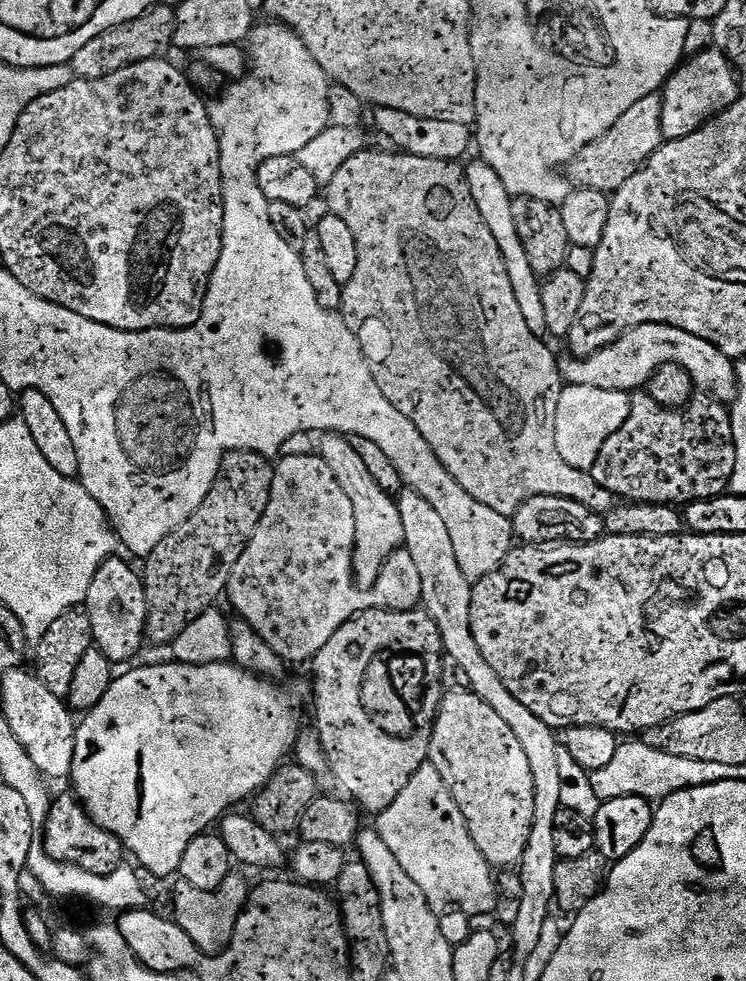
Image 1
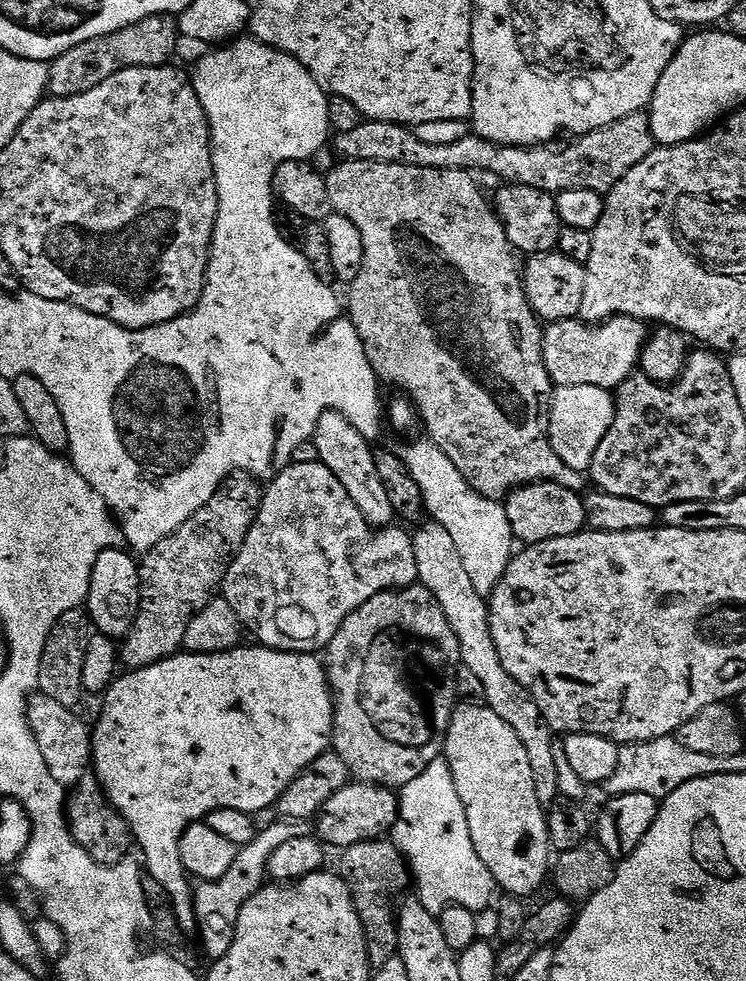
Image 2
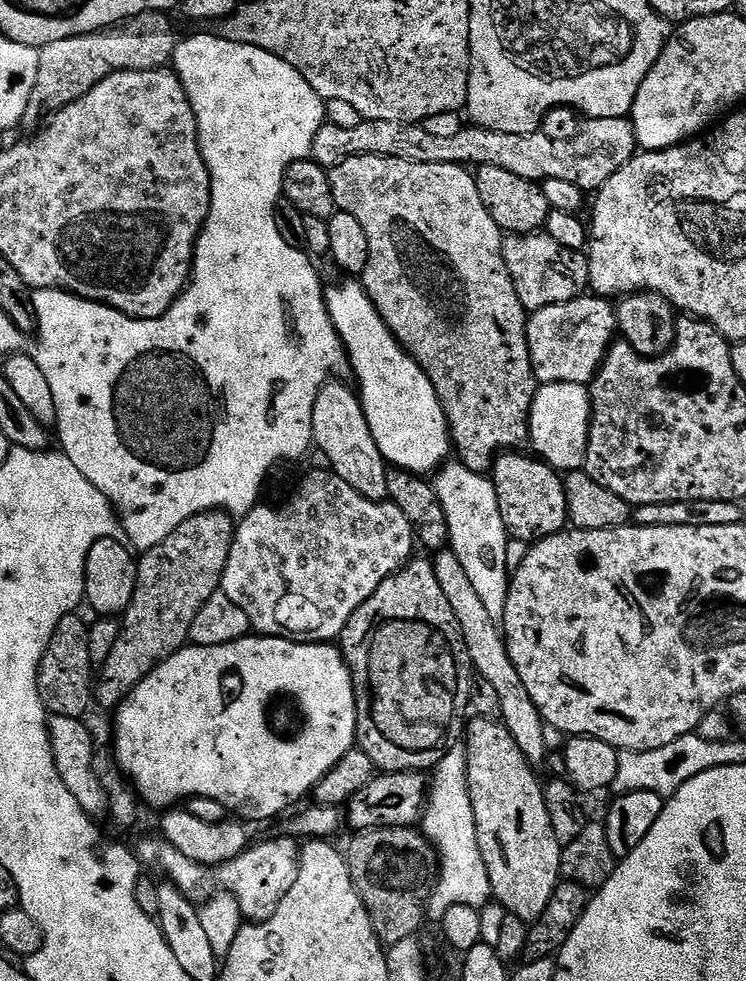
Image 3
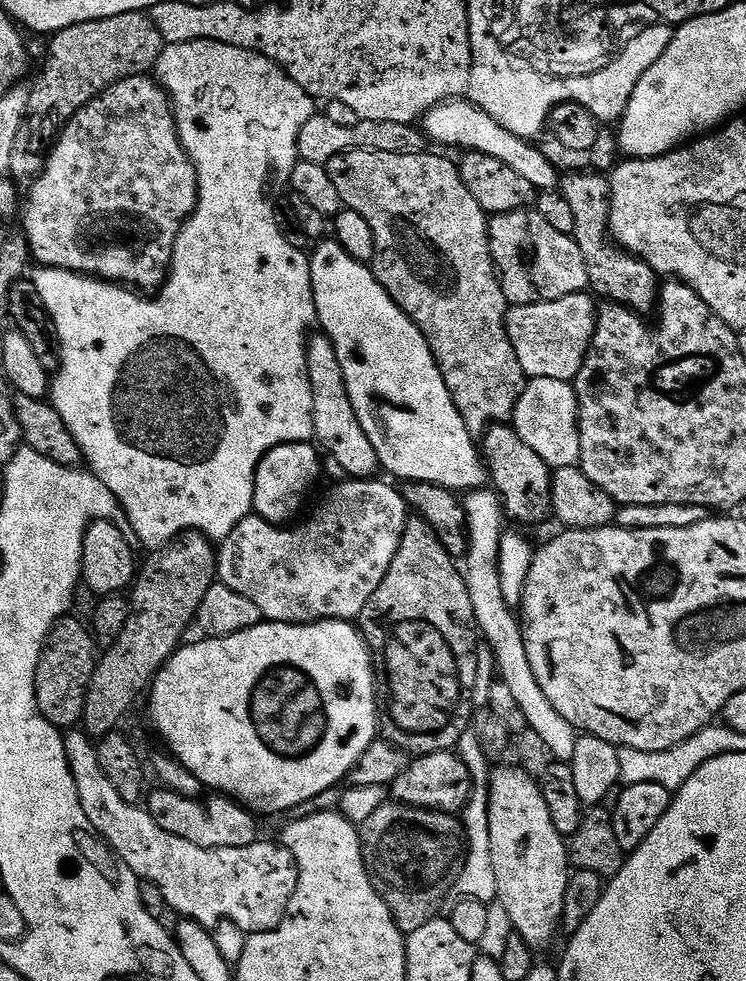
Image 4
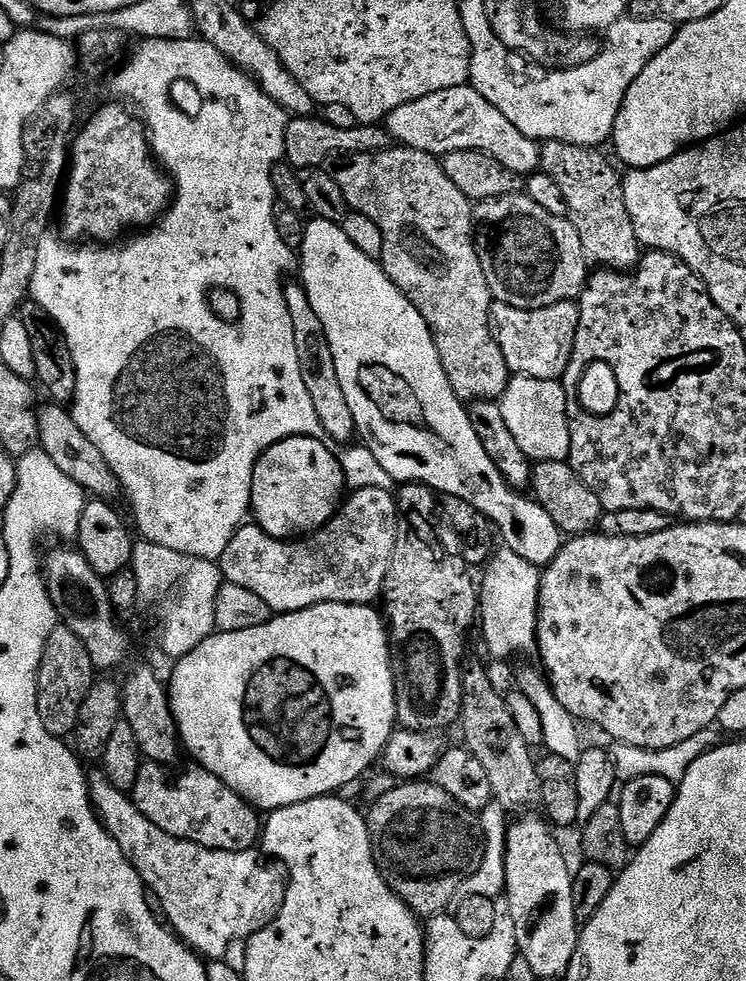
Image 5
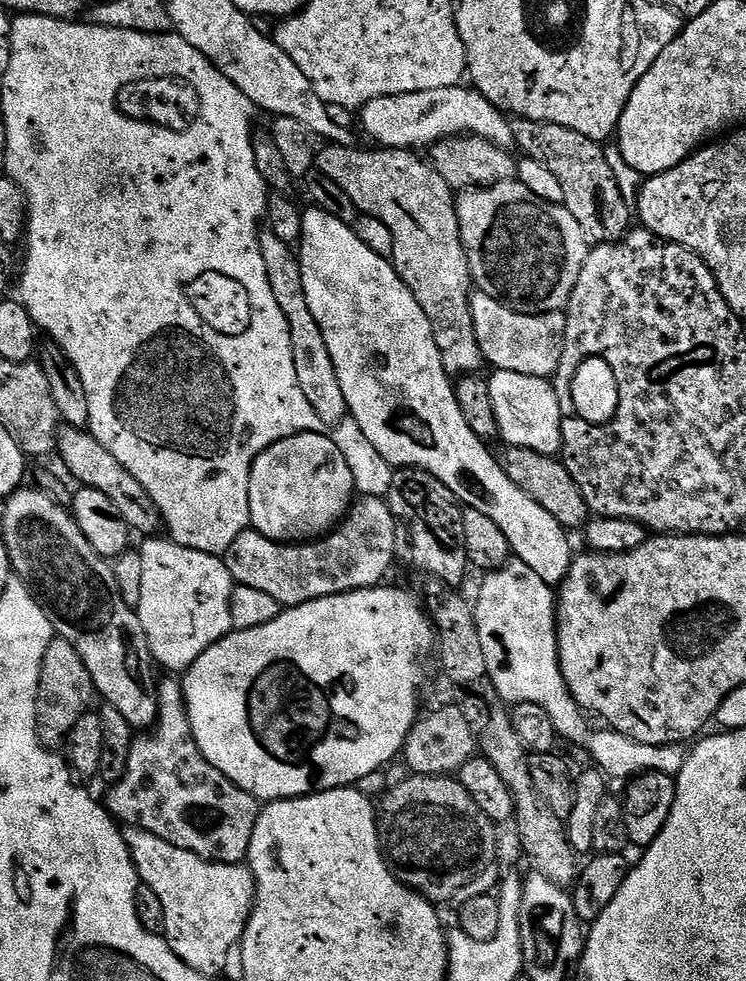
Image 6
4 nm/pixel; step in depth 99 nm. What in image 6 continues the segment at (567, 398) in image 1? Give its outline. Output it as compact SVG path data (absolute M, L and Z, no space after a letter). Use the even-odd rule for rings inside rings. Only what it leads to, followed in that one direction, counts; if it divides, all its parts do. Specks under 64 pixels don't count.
M493 371L491 375L487 377L487 382L490 402L494 402L499 439L504 439L505 445L514 448L538 450L538 454L556 456L562 448L562 413L555 383L542 376L517 372Z

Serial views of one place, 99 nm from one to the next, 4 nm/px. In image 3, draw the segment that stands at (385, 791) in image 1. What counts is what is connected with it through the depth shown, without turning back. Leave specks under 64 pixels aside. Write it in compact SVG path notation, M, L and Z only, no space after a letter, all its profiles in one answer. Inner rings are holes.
M413 558L403 568L396 571L396 575L386 578L386 582L382 582L382 586L378 586L378 590L374 590L374 594L370 594L370 598L366 598L366 602L362 602L358 610L354 610L350 622L346 622L338 638L338 647L344 653L344 661L347 662L352 672L352 681L356 691L356 743L365 754L369 755L370 762L374 762L377 770L384 774L390 772L427 773L442 762L444 755L453 746L461 743L466 732L466 721L470 716L474 669L470 654L466 650L466 638L462 634L462 626L458 626L458 618L454 618L454 610L450 607L445 591L442 590L442 586L438 586L438 578L434 574L431 559Z

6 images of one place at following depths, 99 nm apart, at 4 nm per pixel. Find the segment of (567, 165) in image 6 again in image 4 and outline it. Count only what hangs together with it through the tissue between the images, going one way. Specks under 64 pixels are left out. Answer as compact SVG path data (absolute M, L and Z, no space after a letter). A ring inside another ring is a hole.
M595 170L570 172L561 179L558 191L566 198L566 202L570 202L574 213L571 237L578 250L582 250L582 262L586 262L589 289L601 301L623 304L637 314L648 314L651 308L653 311L657 307L661 290L656 271L646 262L617 247L608 230L612 205L612 185L609 177Z

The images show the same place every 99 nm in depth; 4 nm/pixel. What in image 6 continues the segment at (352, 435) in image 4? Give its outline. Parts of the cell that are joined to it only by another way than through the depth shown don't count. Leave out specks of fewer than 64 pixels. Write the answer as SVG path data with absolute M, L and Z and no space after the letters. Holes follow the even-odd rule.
M267 230L260 234L260 253L262 262L266 262L266 278L270 278L274 302L282 306L282 314L288 323L290 351L294 358L294 374L298 374L298 386L302 386L306 402L314 406L314 414L321 425L338 425L349 415L346 394L342 394L342 382L338 382L330 350L326 350L326 338L322 338L322 330L318 322L314 322L314 313L310 311L310 302L306 302L306 290L302 286L302 270L297 253L293 245L282 242L282 238Z

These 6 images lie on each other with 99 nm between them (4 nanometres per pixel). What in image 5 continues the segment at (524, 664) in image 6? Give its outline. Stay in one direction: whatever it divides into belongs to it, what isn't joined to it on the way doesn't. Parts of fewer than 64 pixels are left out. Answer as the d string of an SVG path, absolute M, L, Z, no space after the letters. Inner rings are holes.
M500 546L493 551L483 572L484 581L481 579L478 584L478 624L484 627L484 644L489 654L504 660L519 652L533 651L538 630L541 569L526 562L522 554Z

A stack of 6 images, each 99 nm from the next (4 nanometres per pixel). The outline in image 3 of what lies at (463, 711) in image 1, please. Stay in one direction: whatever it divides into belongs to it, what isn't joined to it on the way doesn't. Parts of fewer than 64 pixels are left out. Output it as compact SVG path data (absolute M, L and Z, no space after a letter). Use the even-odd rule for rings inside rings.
M492 718L473 719L466 728L466 747L468 789L478 830L478 850L482 850L482 862L486 862L486 874L490 874L495 903L501 904L507 915L517 916L525 922L534 921L546 910L557 884L562 880L562 845L558 838L554 838L554 826L550 826L550 814L546 814L542 780L532 773L535 772L533 765L528 763L522 750L518 750L518 742L514 742L510 730L502 722Z

